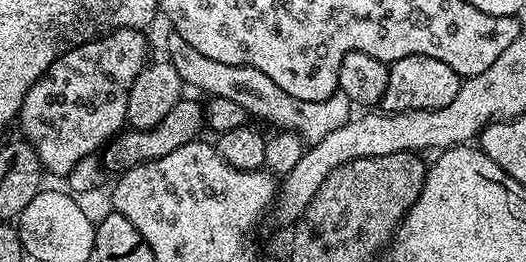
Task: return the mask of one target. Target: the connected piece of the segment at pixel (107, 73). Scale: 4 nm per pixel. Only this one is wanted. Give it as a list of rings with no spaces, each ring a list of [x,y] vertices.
[[[115,29],[92,41],[82,43],[63,53],[59,59],[45,71],[26,91],[26,99],[20,108],[18,126],[23,140],[34,147],[40,164],[49,174],[67,175],[79,160],[103,150],[108,142],[125,128],[128,120],[126,103],[130,87],[144,66],[149,64],[148,45],[144,42],[145,34],[139,29]]]

